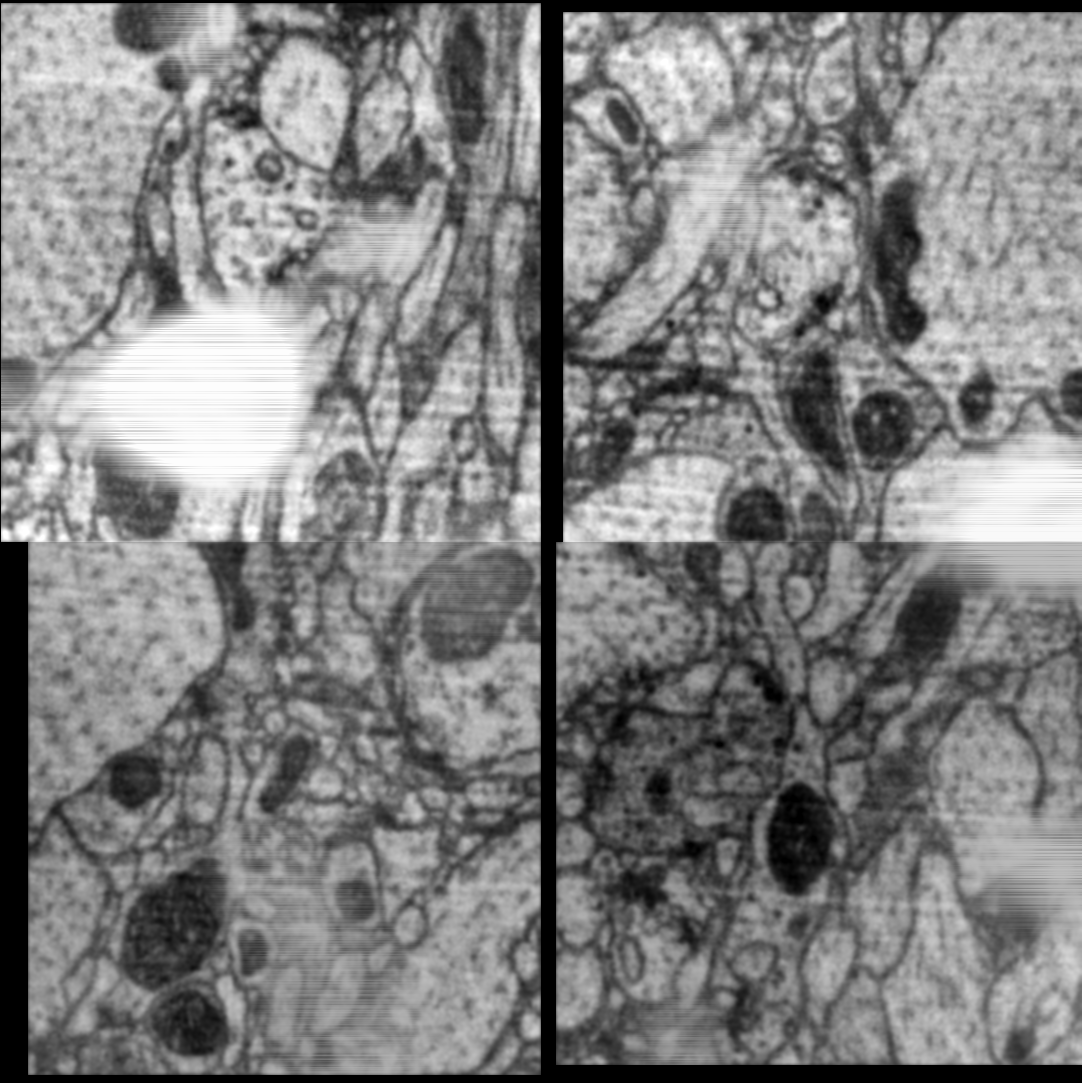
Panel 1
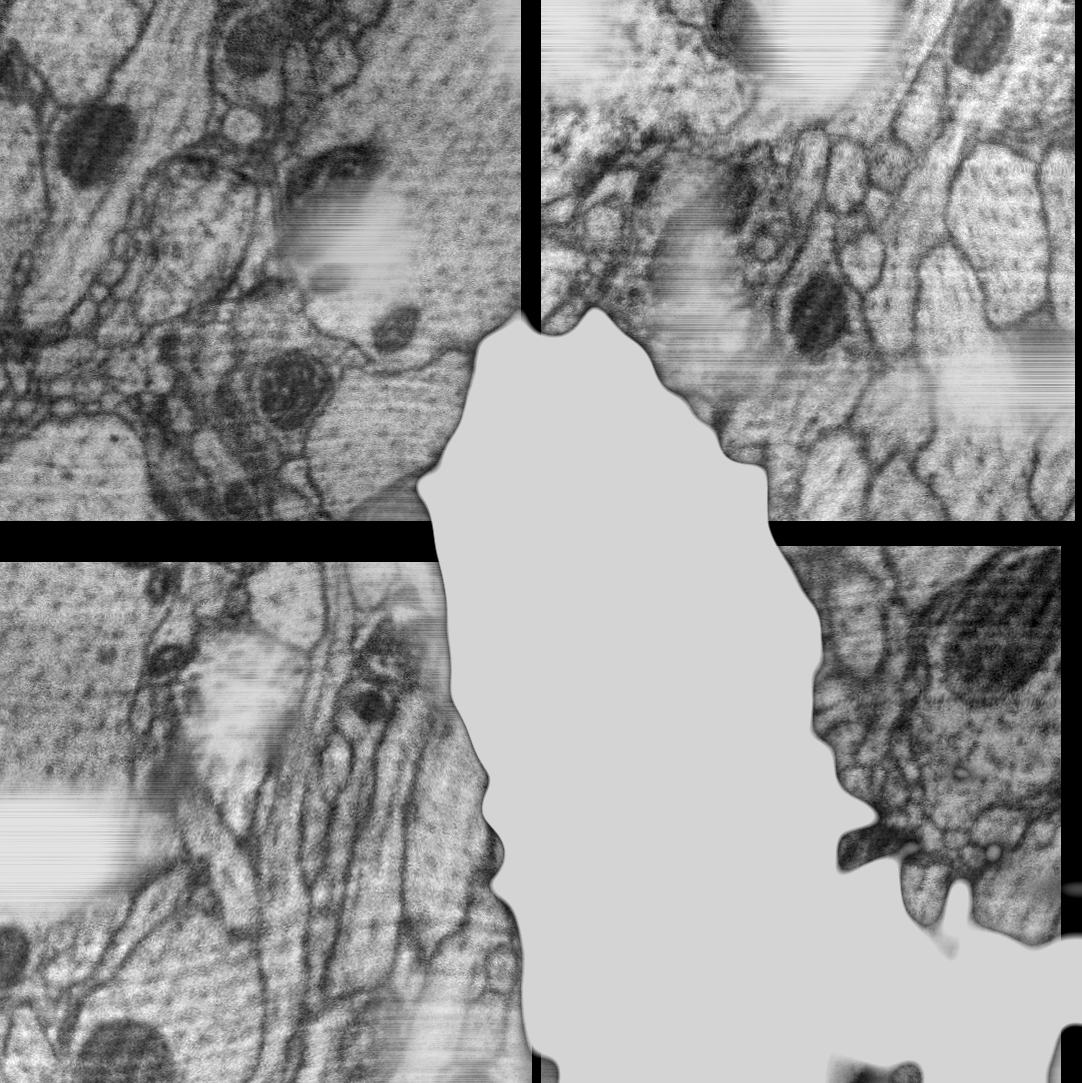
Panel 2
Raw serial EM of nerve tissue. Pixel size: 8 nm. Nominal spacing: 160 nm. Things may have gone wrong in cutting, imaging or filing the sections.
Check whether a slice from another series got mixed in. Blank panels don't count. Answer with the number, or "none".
none

